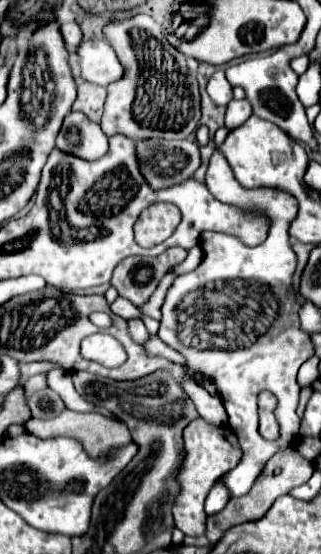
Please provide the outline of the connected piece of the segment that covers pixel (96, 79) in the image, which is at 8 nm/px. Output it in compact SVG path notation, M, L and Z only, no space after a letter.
M105 40L83 42L77 54L81 56L81 76L87 82L109 86L111 82L123 76L123 68L117 60L117 54L115 50L111 50L111 44Z

